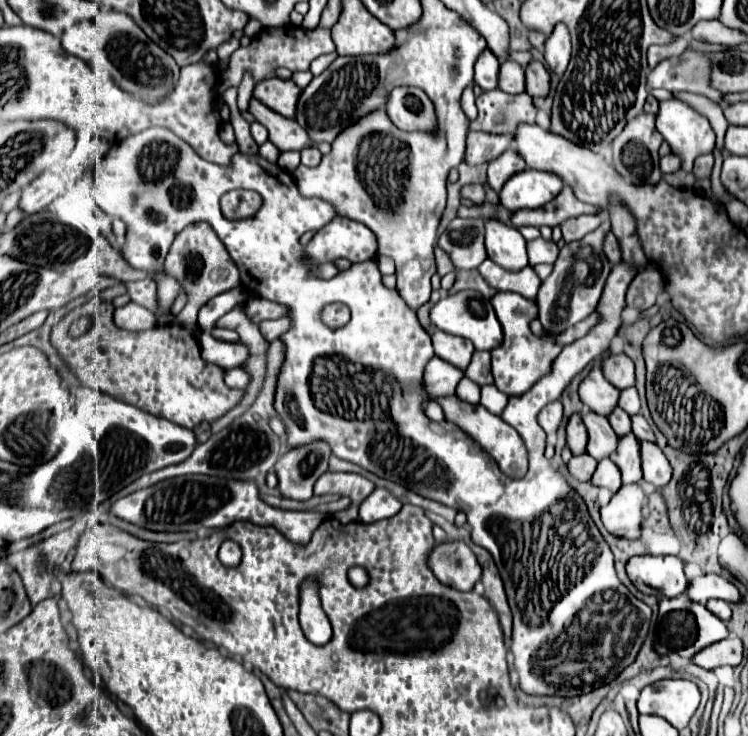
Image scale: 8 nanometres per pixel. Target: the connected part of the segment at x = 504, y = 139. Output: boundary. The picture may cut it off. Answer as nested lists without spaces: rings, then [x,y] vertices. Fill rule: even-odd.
[[[469,133],[467,135],[467,151],[465,163],[467,165],[481,165],[499,157],[505,149],[513,145],[513,135],[489,135],[489,133]]]

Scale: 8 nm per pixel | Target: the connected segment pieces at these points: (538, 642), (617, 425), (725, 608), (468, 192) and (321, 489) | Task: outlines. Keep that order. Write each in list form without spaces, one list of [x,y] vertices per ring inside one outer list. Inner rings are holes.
[[[161,127],[141,131],[113,145],[107,157],[95,165],[93,197],[109,217],[119,217],[127,225],[127,241],[123,247],[123,257],[127,259],[127,263],[137,269],[157,269],[163,265],[165,255],[169,253],[175,237],[189,223],[199,221],[209,223],[213,231],[219,235],[221,243],[227,247],[231,259],[237,263],[241,271],[241,285],[251,293],[255,293],[259,299],[269,299],[289,309],[287,317],[291,319],[291,327],[279,337],[285,347],[285,359],[277,377],[273,399],[273,407],[287,427],[287,447],[297,449],[303,445],[325,441],[335,457],[351,461],[383,479],[395,481],[447,507],[465,511],[467,523],[471,525],[473,543],[485,547],[493,555],[499,575],[505,583],[507,599],[513,611],[511,653],[515,657],[519,683],[525,693],[573,697],[593,691],[593,685],[597,689],[617,679],[619,673],[637,659],[641,645],[649,635],[651,609],[643,601],[633,597],[631,591],[619,581],[615,573],[613,553],[605,543],[603,535],[599,533],[597,525],[583,523],[589,529],[587,539],[583,535],[583,539],[575,541],[569,553],[559,555],[557,561],[555,557],[537,553],[537,547],[533,547],[533,543],[523,543],[521,535],[523,525],[533,523],[537,517],[549,511],[551,505],[573,493],[573,487],[558,471],[556,461],[553,467],[550,460],[545,459],[543,455],[547,435],[537,423],[537,413],[555,399],[561,399],[571,379],[579,375],[589,365],[589,361],[593,361],[595,357],[603,355],[609,349],[609,343],[621,325],[625,291],[633,281],[637,269],[627,267],[625,263],[615,265],[611,269],[611,275],[605,283],[605,291],[597,305],[597,311],[601,313],[601,323],[595,325],[583,339],[565,345],[559,357],[553,361],[551,371],[545,377],[541,377],[529,391],[525,391],[521,397],[509,397],[509,403],[503,409],[501,417],[511,419],[511,427],[521,435],[529,453],[529,471],[525,473],[525,477],[509,479],[505,473],[501,473],[495,459],[481,445],[477,445],[477,441],[473,441],[461,427],[447,421],[435,423],[423,413],[419,405],[419,393],[423,393],[421,387],[423,367],[433,357],[431,337],[423,331],[417,315],[409,311],[407,303],[397,295],[397,291],[391,291],[383,285],[377,261],[373,259],[377,253],[377,239],[373,231],[361,223],[336,216],[333,206],[319,197],[303,197],[297,191],[293,177],[287,171],[283,171],[277,163],[269,163],[261,155],[243,155],[243,153],[237,153],[233,159],[235,161],[231,167],[221,167],[211,161],[205,161],[193,151],[191,145],[187,145],[183,139]],[[233,189],[253,189],[261,193],[263,207],[257,211],[253,219],[227,221],[221,215],[219,209],[221,195]],[[311,229],[319,231],[313,237],[313,241],[305,247],[309,247],[309,253],[317,257],[317,263],[313,261],[313,257],[307,255],[305,247],[299,243],[301,235]],[[337,259],[349,259],[353,263],[351,269],[341,271],[337,277],[329,281],[313,275],[315,265],[319,267],[321,263],[335,263]],[[337,301],[349,305],[351,321],[341,329],[331,329],[321,321],[321,311],[327,303]],[[361,401],[365,403],[363,415],[373,417],[365,421],[345,419],[343,411],[355,411],[361,405]]]
[[[617,407],[617,411],[613,411],[613,415],[609,417],[609,423],[611,423],[611,427],[615,429],[615,433],[617,433],[619,437],[625,437],[625,435],[631,433],[631,419],[629,419],[629,415],[627,415],[625,411],[621,411],[619,407]]]
[[[713,599],[713,601],[709,601],[709,603],[707,603],[707,607],[709,607],[709,611],[713,611],[721,621],[729,623],[729,619],[731,619],[731,603]]]
[[[465,185],[461,189],[461,197],[471,199],[475,205],[483,205],[485,203],[485,189],[483,189],[483,185]]]
[[[327,471],[315,483],[315,495],[343,495],[351,499],[351,505],[343,511],[343,523],[357,521],[357,511],[363,499],[375,489],[375,485],[355,473],[331,473]]]

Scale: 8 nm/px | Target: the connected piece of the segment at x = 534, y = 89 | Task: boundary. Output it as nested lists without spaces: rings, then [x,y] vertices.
[[[533,61],[529,67],[527,67],[527,93],[537,99],[537,97],[547,97],[549,95],[549,89],[551,89],[551,77],[549,77],[549,71],[539,63],[539,61]]]

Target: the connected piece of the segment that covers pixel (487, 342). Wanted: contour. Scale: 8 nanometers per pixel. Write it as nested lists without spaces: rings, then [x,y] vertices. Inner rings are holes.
[[[459,291],[459,293],[443,297],[441,301],[437,301],[431,307],[429,317],[431,317],[431,323],[437,329],[441,329],[445,333],[451,333],[451,335],[459,335],[459,337],[469,339],[475,345],[475,349],[491,351],[497,345],[501,345],[501,339],[503,339],[501,325],[499,325],[497,317],[495,317],[491,301],[485,299],[479,291]]]

